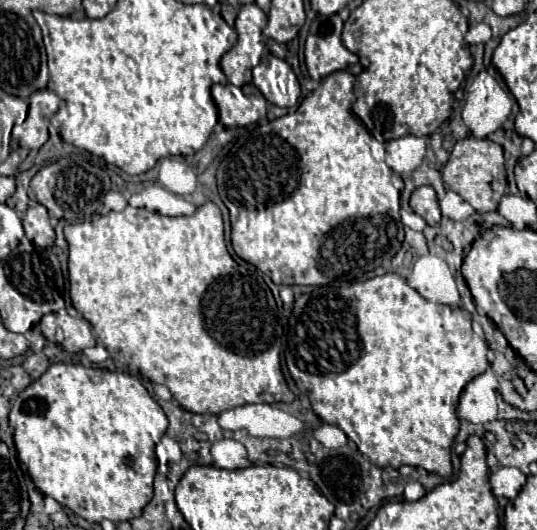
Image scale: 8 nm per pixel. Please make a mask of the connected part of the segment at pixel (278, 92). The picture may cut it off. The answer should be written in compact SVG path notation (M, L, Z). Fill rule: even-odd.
M268 54L252 72L254 86L264 94L268 102L284 108L290 108L298 102L300 98L298 78L284 60Z

